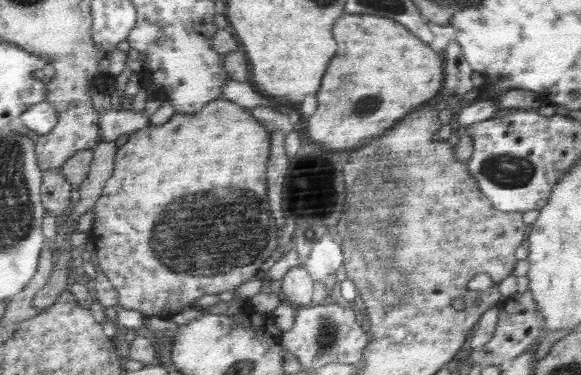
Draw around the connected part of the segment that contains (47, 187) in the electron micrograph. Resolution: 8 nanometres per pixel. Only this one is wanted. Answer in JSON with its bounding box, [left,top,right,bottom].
[42,170,73,216]

